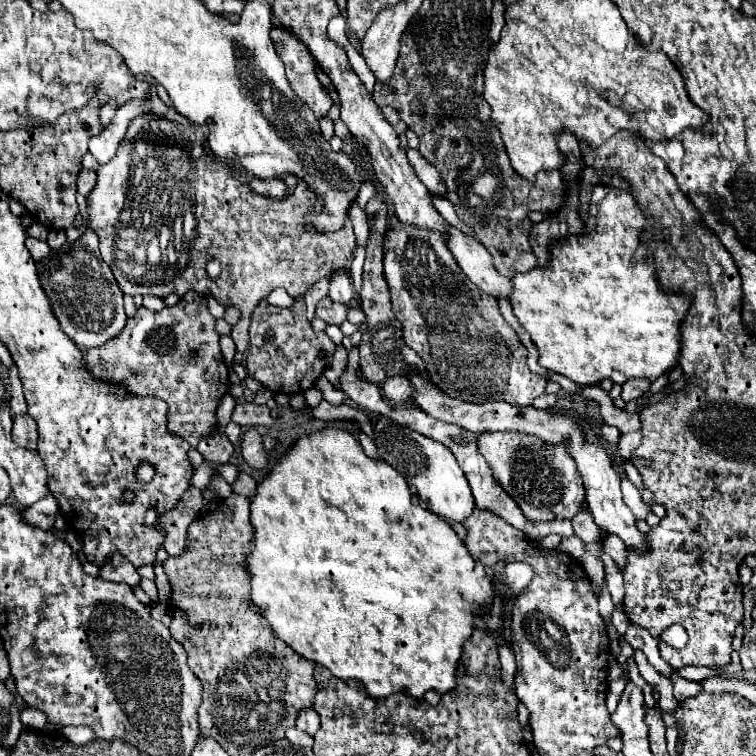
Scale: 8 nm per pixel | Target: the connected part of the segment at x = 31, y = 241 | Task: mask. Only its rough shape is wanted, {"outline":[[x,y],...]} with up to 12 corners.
{"outline":[[26,238],[26,248],[34,260],[48,256],[44,240]]}

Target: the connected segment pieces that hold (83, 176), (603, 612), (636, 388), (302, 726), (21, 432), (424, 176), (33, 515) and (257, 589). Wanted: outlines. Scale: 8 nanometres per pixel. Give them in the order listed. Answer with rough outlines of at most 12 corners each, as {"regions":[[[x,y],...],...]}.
{"regions":[[[80,170],[78,194],[90,196],[96,170]],[[605,582],[598,598],[599,613],[603,620],[611,618],[615,606]],[[628,380],[622,386],[622,398],[628,402],[640,398],[650,388],[646,380]],[[314,708],[300,710],[296,728],[314,736],[320,728]],[[28,414],[14,418],[12,440],[36,450],[38,430]],[[408,148],[412,164],[424,186],[438,196],[446,196],[446,186],[438,170]],[[48,494],[20,510],[24,524],[54,530],[58,504]],[[350,432],[250,498],[250,598],[372,698],[444,694],[492,576]]]}

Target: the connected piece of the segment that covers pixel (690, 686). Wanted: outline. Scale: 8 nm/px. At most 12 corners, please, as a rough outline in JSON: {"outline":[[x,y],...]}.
{"outline":[[672,674],[674,696],[678,702],[700,694],[698,682]]}

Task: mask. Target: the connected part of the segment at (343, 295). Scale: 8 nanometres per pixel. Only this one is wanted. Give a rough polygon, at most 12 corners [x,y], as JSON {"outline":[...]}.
{"outline":[[332,272],[328,296],[348,304],[354,296],[350,272]]}

